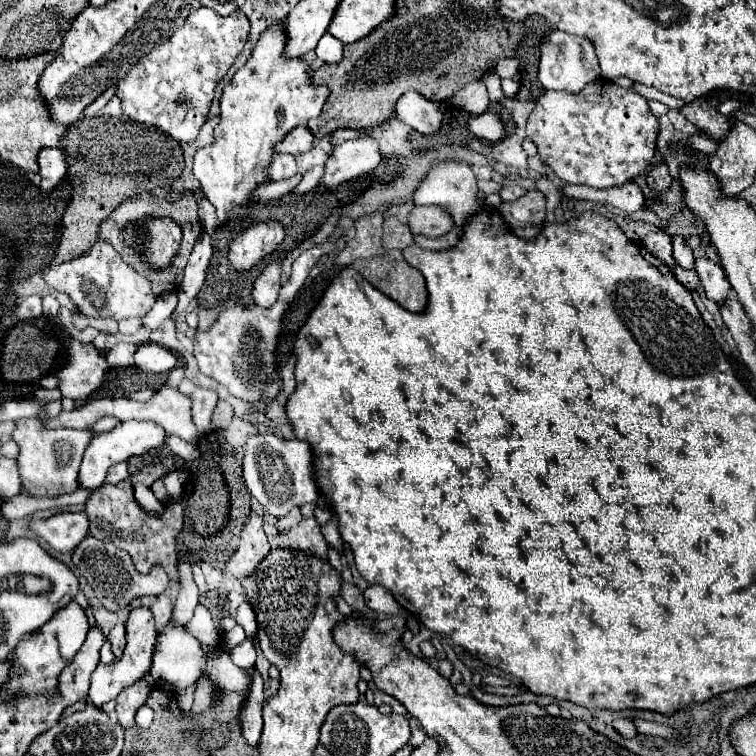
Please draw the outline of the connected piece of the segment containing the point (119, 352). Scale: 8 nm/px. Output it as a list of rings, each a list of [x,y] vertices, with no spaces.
[[[117,343],[113,349],[105,353],[105,361],[109,367],[129,367],[133,365],[133,353],[137,345],[133,343]]]

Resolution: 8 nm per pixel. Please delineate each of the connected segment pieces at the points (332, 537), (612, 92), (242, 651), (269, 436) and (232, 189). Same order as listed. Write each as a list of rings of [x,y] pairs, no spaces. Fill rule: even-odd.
[[[331,513],[331,519],[325,523],[325,527],[321,531],[323,531],[323,537],[325,537],[327,545],[331,545],[341,555],[344,551],[344,544],[341,541],[341,537],[339,537],[339,527],[337,527],[335,513]]]
[[[599,79],[581,93],[547,91],[527,123],[527,137],[537,145],[541,159],[565,183],[609,189],[631,181],[651,167],[659,123],[647,99],[631,89]]]
[[[245,639],[243,643],[239,643],[233,651],[231,651],[231,661],[241,667],[241,669],[251,669],[255,665],[255,647],[253,647],[253,639]]]
[[[273,433],[249,435],[241,463],[243,463],[243,481],[251,491],[251,497],[255,497],[273,517],[289,513],[291,507],[295,505],[317,501],[319,493],[317,493],[317,483],[313,479],[311,455],[313,453],[307,441],[299,439],[287,441]]]
[[[277,21],[269,25],[259,41],[253,47],[251,57],[247,63],[235,73],[235,77],[229,81],[229,85],[223,91],[221,97],[221,121],[215,127],[215,143],[203,147],[197,151],[193,161],[193,175],[199,179],[201,189],[205,197],[215,205],[217,223],[219,227],[227,225],[233,217],[245,217],[247,207],[251,203],[251,193],[263,185],[269,183],[269,165],[275,153],[275,143],[281,141],[291,129],[295,129],[301,123],[307,123],[309,119],[317,117],[321,113],[323,103],[329,97],[329,87],[315,85],[311,81],[311,67],[301,57],[285,57],[283,49],[287,45],[287,31],[283,21]]]

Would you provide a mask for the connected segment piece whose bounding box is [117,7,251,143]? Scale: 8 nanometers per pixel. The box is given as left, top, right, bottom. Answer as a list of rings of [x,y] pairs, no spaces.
[[[209,7],[191,11],[177,33],[143,55],[117,83],[123,113],[137,123],[163,129],[181,143],[193,141],[207,121],[215,87],[247,43],[249,27],[249,19],[239,9],[227,17],[217,15]]]

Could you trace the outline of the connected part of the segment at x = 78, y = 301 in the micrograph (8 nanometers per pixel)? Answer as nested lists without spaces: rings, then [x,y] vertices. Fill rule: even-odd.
[[[97,239],[89,253],[43,271],[43,279],[49,287],[69,295],[77,311],[85,317],[111,317],[115,321],[127,317],[143,317],[155,303],[151,283],[133,267],[129,267],[121,255],[102,239]]]

